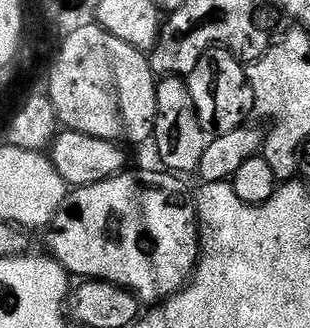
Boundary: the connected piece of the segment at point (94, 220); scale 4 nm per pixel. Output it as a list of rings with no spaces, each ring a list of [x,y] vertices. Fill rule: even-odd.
[[[148,169],[142,170],[141,173],[132,172],[125,171],[114,175],[110,179],[102,179],[102,183],[90,183],[90,187],[72,189],[65,196],[60,209],[53,215],[51,225],[47,226],[46,234],[48,233],[49,249],[47,249],[47,252],[52,260],[57,261],[73,278],[109,281],[112,285],[129,289],[131,293],[135,293],[140,298],[141,302],[159,303],[173,297],[175,293],[180,292],[191,281],[192,273],[196,269],[196,263],[200,260],[202,250],[200,247],[200,223],[196,220],[196,203],[190,189],[188,193],[187,187],[180,182],[183,180],[171,172],[159,171],[160,173],[151,173]]]

